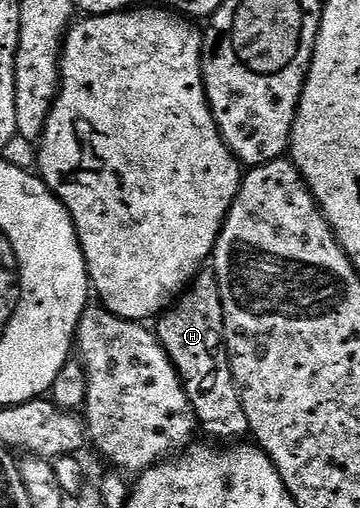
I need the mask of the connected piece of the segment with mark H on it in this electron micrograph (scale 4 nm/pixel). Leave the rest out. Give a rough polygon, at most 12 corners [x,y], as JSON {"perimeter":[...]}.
{"perimeter":[[205,268],[156,319],[193,417],[250,433],[229,367],[219,280]]}

